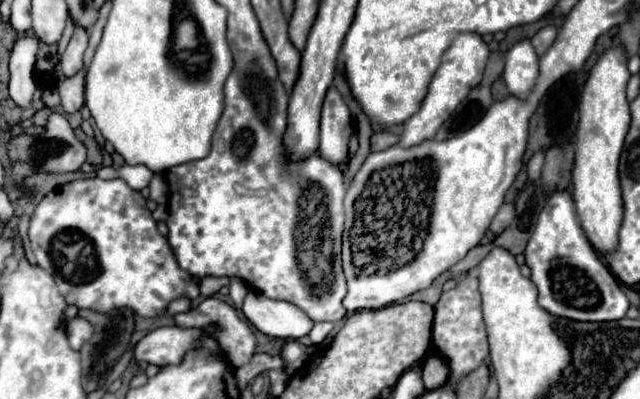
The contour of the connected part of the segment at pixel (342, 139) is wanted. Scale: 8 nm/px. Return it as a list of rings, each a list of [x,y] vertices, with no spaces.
[[[330,87],[322,107],[320,119],[320,147],[318,153],[342,171],[348,169],[348,139],[352,133],[352,113],[336,87]]]

